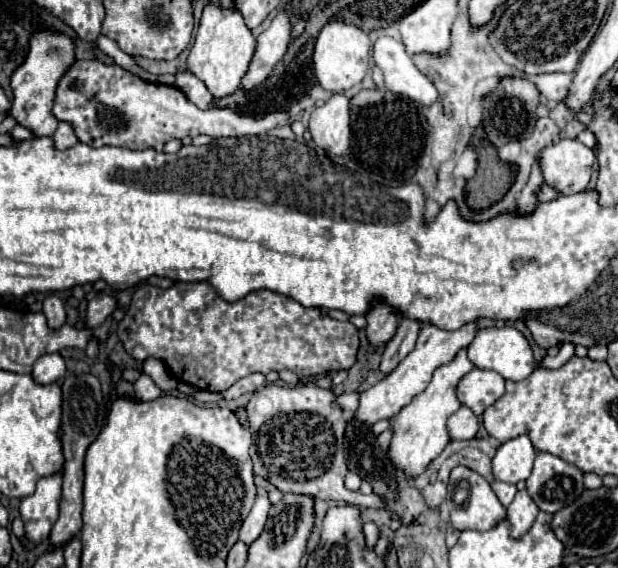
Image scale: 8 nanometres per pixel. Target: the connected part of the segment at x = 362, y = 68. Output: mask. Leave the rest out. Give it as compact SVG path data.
M330 21L328 25L324 25L324 29L316 39L314 75L318 77L318 83L324 89L332 93L342 93L364 79L368 71L368 61L370 61L368 53L370 53L370 39L360 27L348 25L342 21Z

